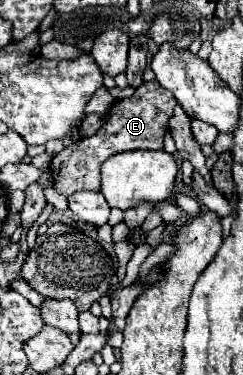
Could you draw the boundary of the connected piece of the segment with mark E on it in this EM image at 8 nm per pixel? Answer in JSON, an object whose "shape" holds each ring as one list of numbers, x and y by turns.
{"shape":[[158,81,142,83,130,99,118,99,110,107,104,125,92,137,78,139,52,157,50,169,54,177,54,187,66,197,76,191,100,191,100,165,110,155,134,149,162,149,164,135,168,131,168,119,172,117,174,107,174,97,170,97,170,93,166,93,166,89,158,85]]}

